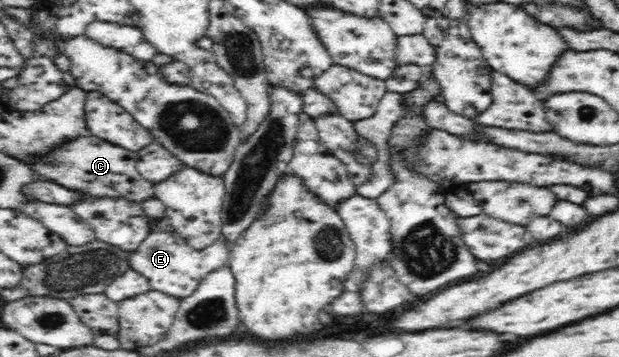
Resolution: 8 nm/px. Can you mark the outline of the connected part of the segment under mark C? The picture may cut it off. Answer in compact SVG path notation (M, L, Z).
M87 135L52 147L45 157L25 157L23 163L29 165L35 173L67 189L77 189L93 197L117 197L143 202L147 197L153 196L154 187L150 181L145 181L141 177L138 169L135 169L137 159L139 155L135 155L133 151L127 151L115 143L111 145L111 142L94 135Z

